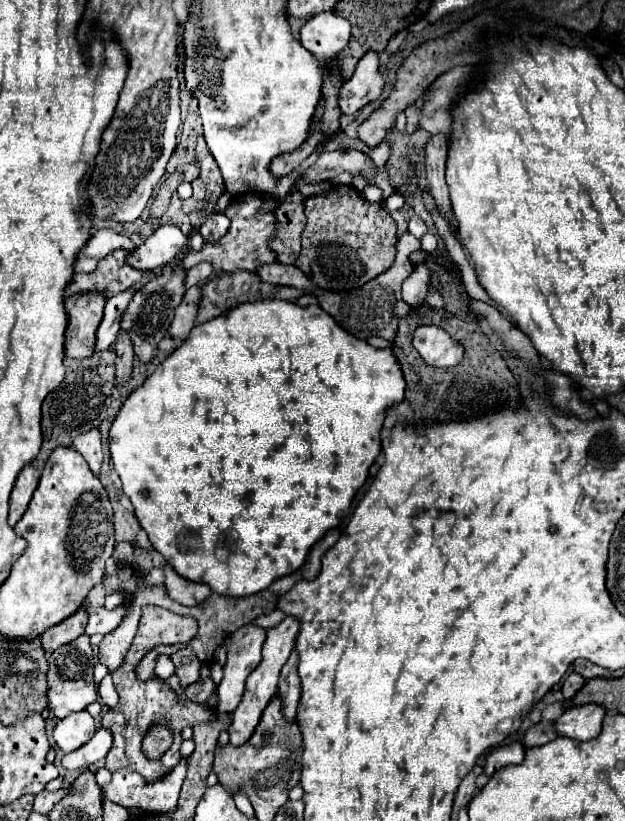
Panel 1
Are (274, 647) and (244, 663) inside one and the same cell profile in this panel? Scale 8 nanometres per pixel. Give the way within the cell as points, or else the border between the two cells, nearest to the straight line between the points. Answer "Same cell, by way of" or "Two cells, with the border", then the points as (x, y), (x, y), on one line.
Two cells, with the border (231, 716), (237, 709), (239, 702), (241, 702), (249, 674), (255, 668), (258, 668), (261, 663), (262, 649), (267, 639), (267, 631)

